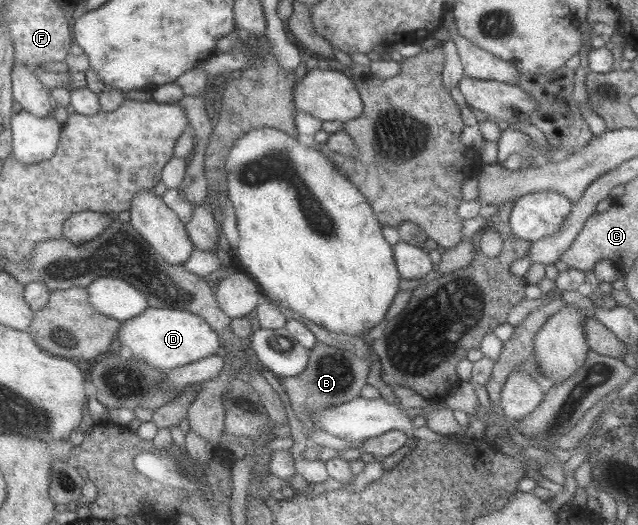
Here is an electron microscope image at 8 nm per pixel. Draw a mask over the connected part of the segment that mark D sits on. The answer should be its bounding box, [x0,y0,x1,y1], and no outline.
[115,306,224,371]

